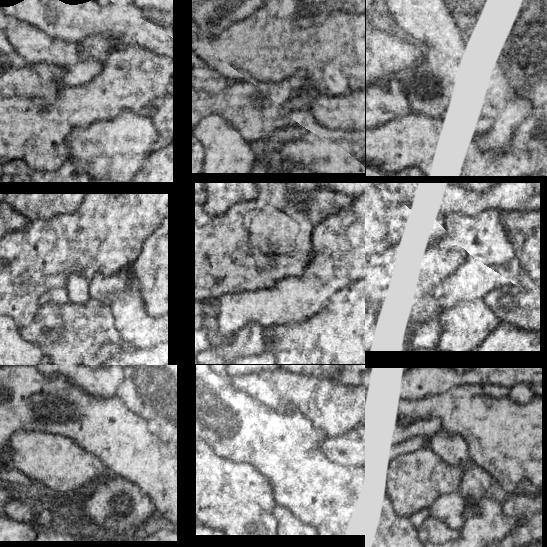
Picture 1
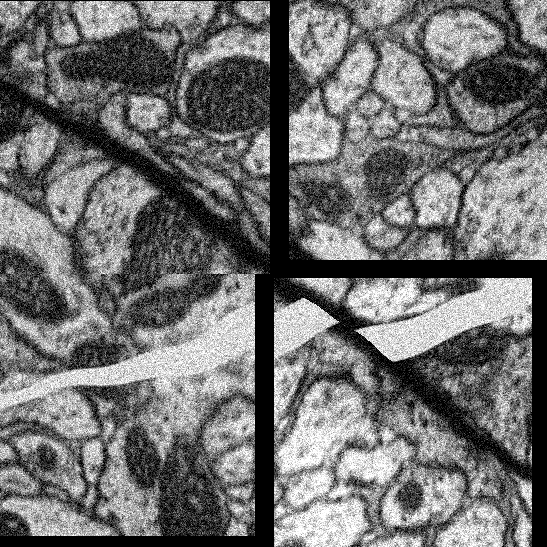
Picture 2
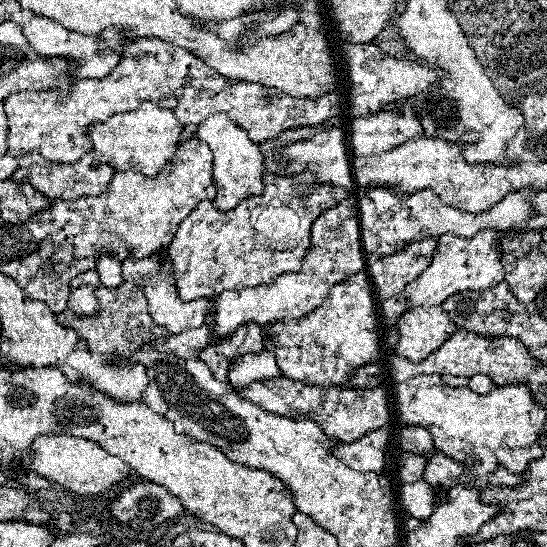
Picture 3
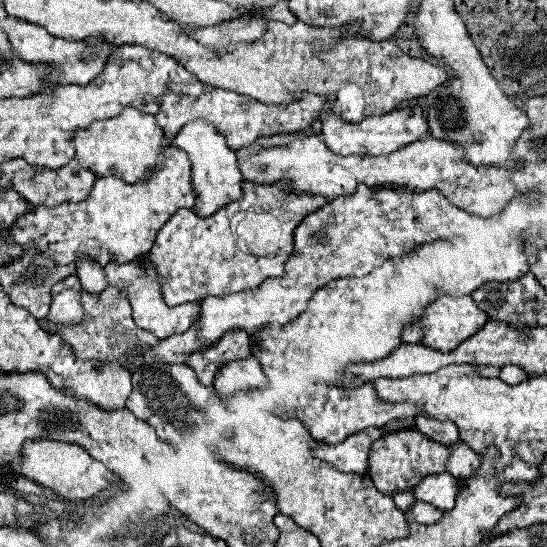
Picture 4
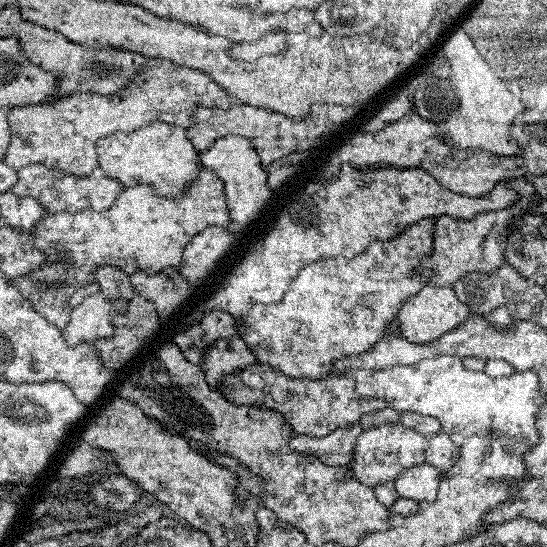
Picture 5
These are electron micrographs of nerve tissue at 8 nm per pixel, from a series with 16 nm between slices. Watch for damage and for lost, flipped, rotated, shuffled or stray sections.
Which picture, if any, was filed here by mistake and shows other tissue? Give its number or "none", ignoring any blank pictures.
2

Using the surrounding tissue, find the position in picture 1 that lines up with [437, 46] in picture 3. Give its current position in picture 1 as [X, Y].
[423, 21]

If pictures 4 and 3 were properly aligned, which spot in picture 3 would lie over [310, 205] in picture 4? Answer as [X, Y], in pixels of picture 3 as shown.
[329, 198]

